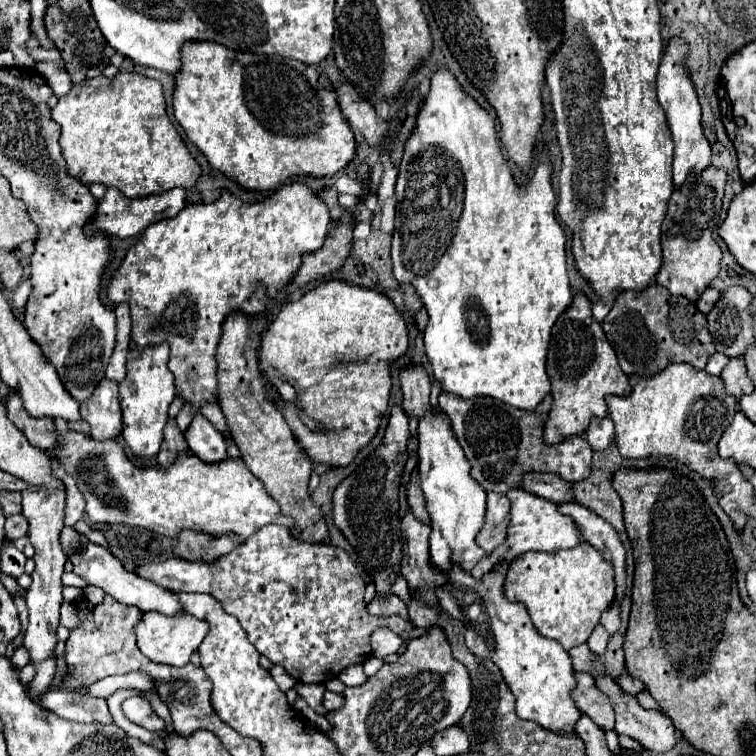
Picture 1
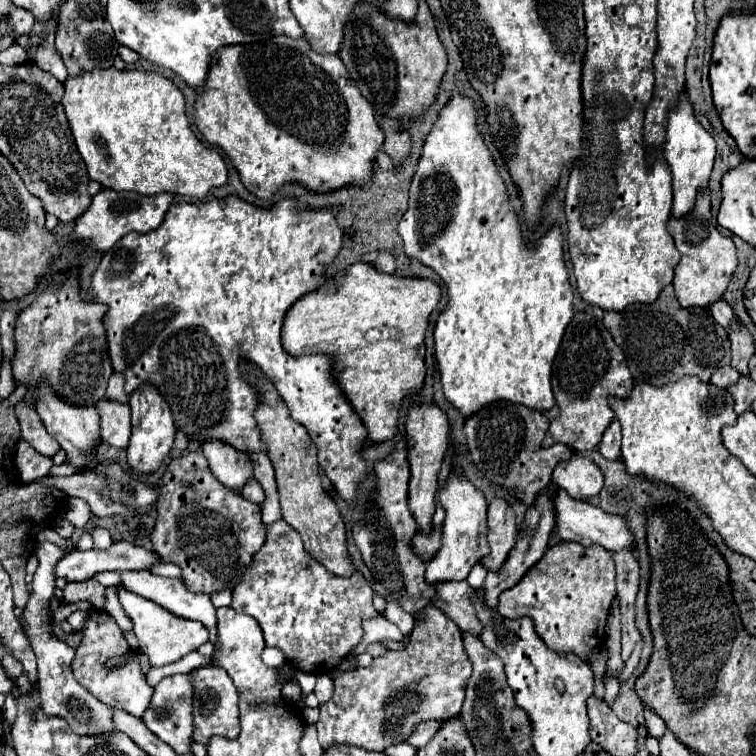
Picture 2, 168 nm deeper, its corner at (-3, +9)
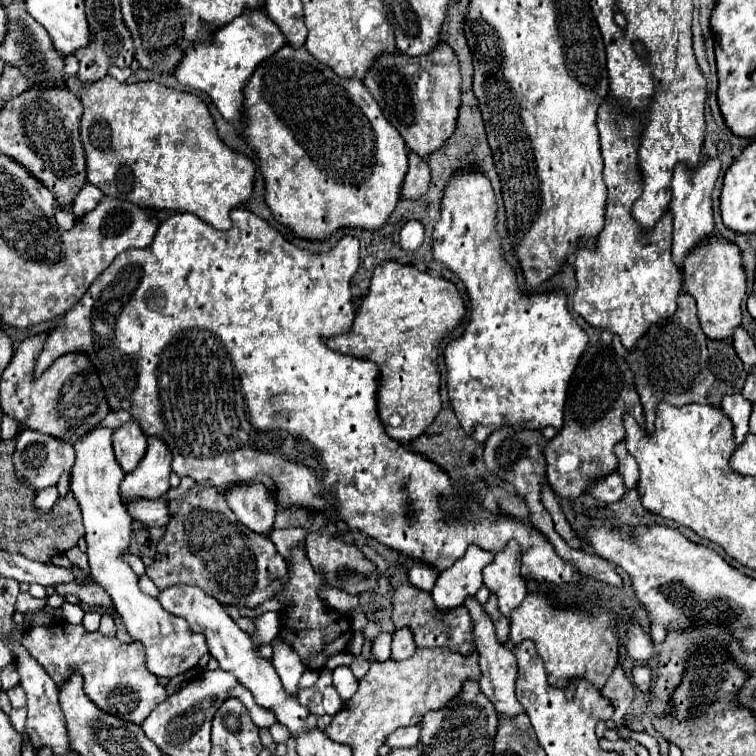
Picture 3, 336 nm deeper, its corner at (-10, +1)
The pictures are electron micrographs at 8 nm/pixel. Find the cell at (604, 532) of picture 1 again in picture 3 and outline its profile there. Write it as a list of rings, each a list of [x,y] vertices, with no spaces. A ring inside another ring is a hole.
[[[636,665],[632,671],[632,679],[640,691],[646,693],[650,689],[650,667],[648,665]]]

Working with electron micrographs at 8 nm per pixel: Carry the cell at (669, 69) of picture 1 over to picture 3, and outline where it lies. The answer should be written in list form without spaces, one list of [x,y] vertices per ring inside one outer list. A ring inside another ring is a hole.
[[[704,159],[696,169],[688,169],[684,163],[676,167],[672,179],[672,203],[670,213],[674,219],[674,239],[672,239],[672,261],[678,269],[682,269],[686,255],[698,247],[702,241],[714,235],[714,219],[712,219],[712,199],[710,193],[714,189],[714,181],[720,173],[718,159]]]

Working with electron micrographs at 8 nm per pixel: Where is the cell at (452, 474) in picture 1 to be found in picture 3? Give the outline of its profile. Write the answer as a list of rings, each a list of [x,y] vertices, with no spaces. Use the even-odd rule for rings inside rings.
[[[468,549],[464,553],[464,557],[460,557],[460,561],[456,561],[452,567],[448,567],[446,571],[440,573],[434,589],[432,589],[432,597],[434,597],[434,605],[438,611],[452,611],[460,605],[464,605],[466,597],[472,597],[480,587],[482,587],[482,569],[494,559],[492,553],[482,551],[482,549]]]

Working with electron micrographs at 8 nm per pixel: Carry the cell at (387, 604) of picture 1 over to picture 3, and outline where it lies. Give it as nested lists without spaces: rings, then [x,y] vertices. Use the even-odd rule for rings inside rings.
[[[400,629],[394,633],[394,639],[392,639],[392,655],[390,659],[394,661],[404,661],[408,659],[412,653],[416,651],[416,645],[412,641],[412,631],[410,629]]]

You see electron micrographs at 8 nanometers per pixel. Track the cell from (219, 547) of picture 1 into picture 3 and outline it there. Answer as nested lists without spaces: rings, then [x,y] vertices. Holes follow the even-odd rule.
[[[194,485],[186,495],[178,497],[176,501],[170,501],[170,509],[172,509],[172,521],[166,527],[166,535],[158,543],[158,555],[154,557],[152,565],[146,571],[146,575],[160,589],[168,589],[178,583],[198,585],[200,589],[204,589],[208,595],[216,597],[216,601],[224,605],[256,609],[260,603],[276,597],[288,583],[288,565],[282,559],[282,555],[276,551],[270,537],[260,537],[260,533],[244,529],[244,525],[236,521],[232,509],[228,509],[224,495],[220,495],[216,489]]]

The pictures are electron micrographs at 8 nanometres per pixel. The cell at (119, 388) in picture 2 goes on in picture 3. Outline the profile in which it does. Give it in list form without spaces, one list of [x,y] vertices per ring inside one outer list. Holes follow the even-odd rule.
[[[120,411],[120,413],[108,413],[106,419],[104,419],[100,425],[102,425],[102,427],[108,427],[108,429],[112,429],[112,431],[116,431],[116,429],[120,429],[122,425],[126,425],[128,421],[130,421],[128,413]]]

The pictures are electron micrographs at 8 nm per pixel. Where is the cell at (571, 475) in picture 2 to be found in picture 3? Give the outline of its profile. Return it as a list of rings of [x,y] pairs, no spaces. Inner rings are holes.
[[[612,473],[612,475],[608,475],[608,477],[598,479],[598,481],[588,489],[588,493],[590,493],[592,497],[596,497],[598,501],[602,501],[602,503],[614,503],[614,501],[620,501],[620,499],[624,497],[626,485],[624,485],[620,473]]]

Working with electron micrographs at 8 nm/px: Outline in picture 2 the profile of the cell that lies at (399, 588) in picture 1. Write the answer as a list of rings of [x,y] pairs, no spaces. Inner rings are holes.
[[[429,605],[415,615],[415,627],[403,651],[387,651],[383,657],[375,657],[371,667],[339,671],[335,679],[335,695],[331,697],[331,701],[319,705],[321,711],[317,721],[319,743],[323,749],[341,743],[363,747],[369,751],[385,751],[389,745],[405,743],[419,723],[429,719],[449,721],[459,715],[469,677],[471,677],[471,663],[465,657],[461,645],[461,629],[441,609]]]

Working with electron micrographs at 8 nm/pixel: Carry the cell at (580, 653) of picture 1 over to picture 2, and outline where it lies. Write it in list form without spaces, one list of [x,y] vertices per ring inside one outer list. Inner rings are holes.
[[[608,676],[606,682],[604,683],[604,689],[605,689],[604,700],[610,707],[612,707],[619,693],[618,678],[615,676]]]

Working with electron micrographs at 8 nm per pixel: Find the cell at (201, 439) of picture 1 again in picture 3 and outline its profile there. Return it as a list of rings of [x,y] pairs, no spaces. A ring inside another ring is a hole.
[[[260,483],[236,485],[224,493],[236,519],[254,533],[270,535],[274,531],[276,501],[264,493]]]

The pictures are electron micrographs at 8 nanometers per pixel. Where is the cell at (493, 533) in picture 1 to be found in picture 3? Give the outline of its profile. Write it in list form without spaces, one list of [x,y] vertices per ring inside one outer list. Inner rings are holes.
[[[508,545],[506,551],[500,551],[494,555],[494,561],[484,569],[484,585],[498,597],[498,607],[504,617],[510,617],[510,611],[514,611],[526,597],[526,581],[520,577],[520,549],[518,545]]]

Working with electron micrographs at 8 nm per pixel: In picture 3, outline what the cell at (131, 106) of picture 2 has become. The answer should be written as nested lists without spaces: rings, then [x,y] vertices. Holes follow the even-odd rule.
[[[104,77],[96,83],[90,83],[82,89],[82,105],[84,105],[84,115],[82,115],[82,125],[80,125],[80,141],[84,145],[84,153],[86,153],[86,173],[88,173],[88,181],[92,185],[96,185],[102,193],[106,195],[112,195],[116,199],[122,199],[122,201],[130,201],[142,209],[174,209],[174,211],[186,211],[186,213],[194,213],[198,215],[202,221],[206,221],[208,225],[212,225],[214,229],[230,229],[232,227],[232,221],[230,221],[230,211],[248,201],[254,193],[254,173],[256,173],[256,167],[254,167],[254,161],[250,157],[246,157],[244,153],[238,153],[234,149],[230,149],[216,133],[216,127],[214,127],[214,119],[206,107],[206,103],[194,95],[194,93],[186,93],[186,91],[176,91],[176,89],[170,89],[170,87],[164,87],[160,83],[154,83],[154,81],[142,81],[142,83],[118,83],[116,79],[112,77]]]

